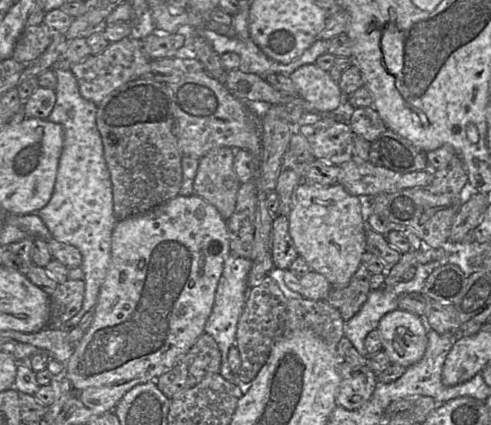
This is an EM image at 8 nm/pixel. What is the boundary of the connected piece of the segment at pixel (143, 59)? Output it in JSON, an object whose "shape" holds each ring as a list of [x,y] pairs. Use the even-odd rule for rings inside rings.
{"shape":[[[126,37],[117,42],[111,42],[99,54],[91,54],[80,63],[71,64],[69,70],[74,74],[80,94],[83,98],[98,105],[103,98],[123,84],[140,78],[149,70],[152,61],[147,54],[143,39],[139,37]]]}

